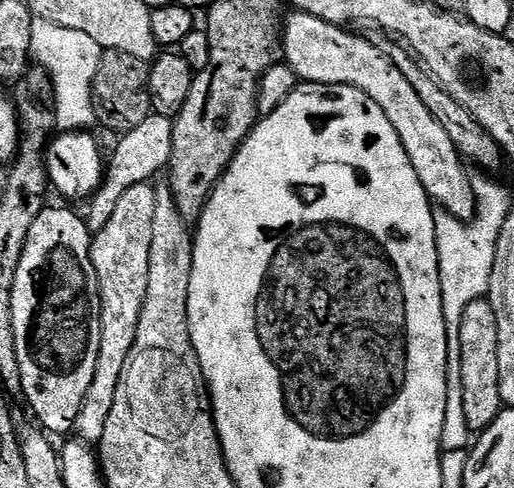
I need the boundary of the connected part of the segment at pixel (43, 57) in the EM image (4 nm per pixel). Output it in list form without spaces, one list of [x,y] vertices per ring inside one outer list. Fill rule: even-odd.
[[[34,17],[31,24],[31,58],[36,65],[49,73],[53,81],[57,101],[57,124],[62,131],[85,132],[90,129],[89,125],[97,122],[97,114],[93,111],[93,81],[102,53],[102,46],[91,40],[87,32],[79,32],[75,28],[63,28],[59,24],[51,24],[51,20]]]

